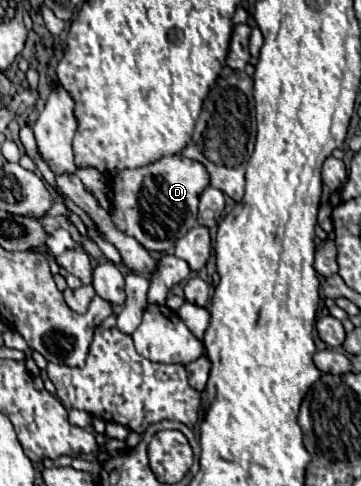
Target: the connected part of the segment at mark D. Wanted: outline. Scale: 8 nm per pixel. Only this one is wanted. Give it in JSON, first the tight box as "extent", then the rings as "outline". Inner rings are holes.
{"extent":[111,155,207,253],"outline":[[[183,155],[161,157],[147,167],[117,171],[111,175],[111,219],[121,233],[137,239],[147,251],[167,253],[181,235],[197,225],[199,195],[207,185],[207,169],[199,161]]]}

